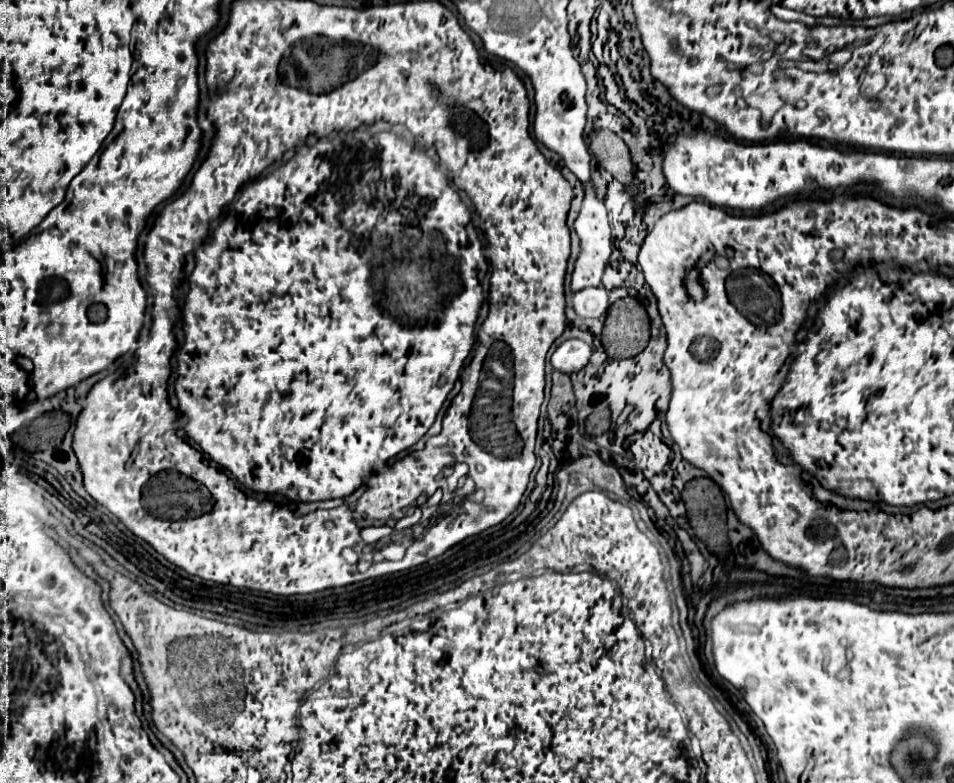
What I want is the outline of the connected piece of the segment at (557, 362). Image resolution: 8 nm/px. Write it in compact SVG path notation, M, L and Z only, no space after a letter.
M569 338L557 346L557 350L551 356L551 364L555 370L571 374L581 370L591 356L591 346L587 342L581 342L579 338Z

